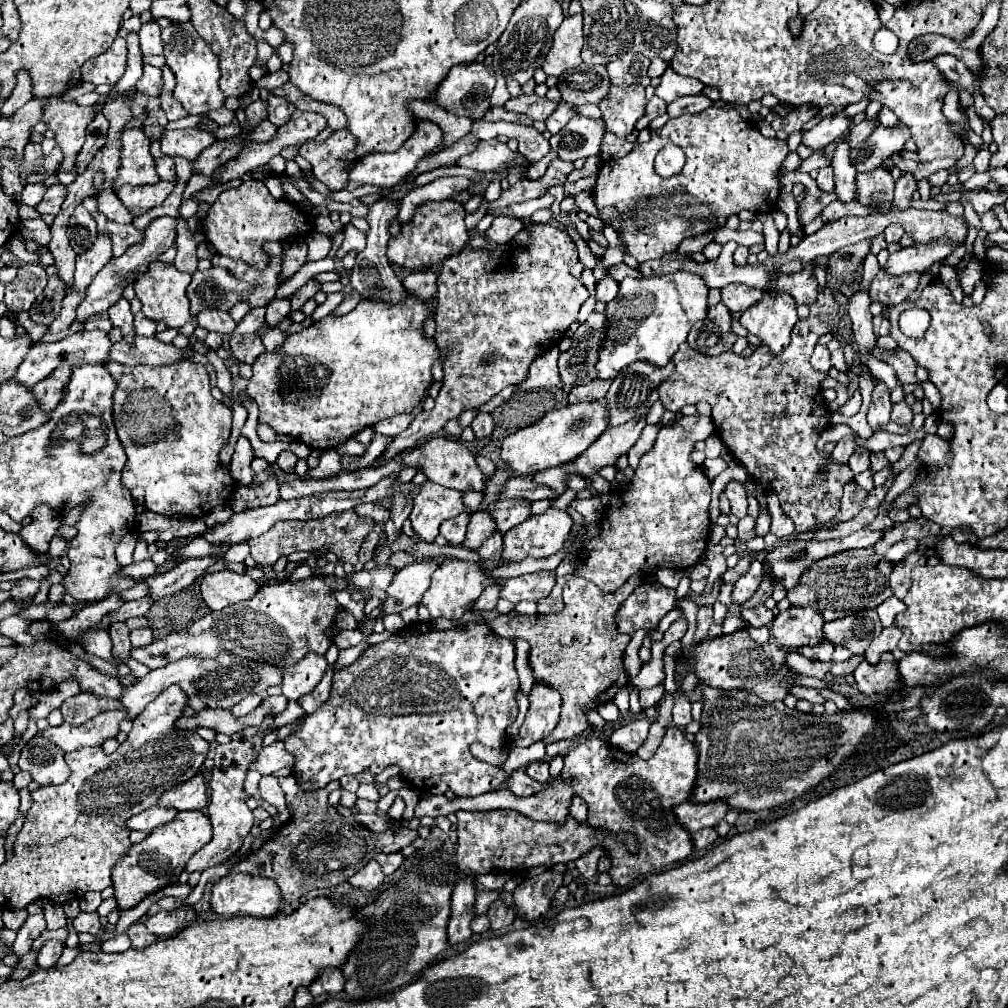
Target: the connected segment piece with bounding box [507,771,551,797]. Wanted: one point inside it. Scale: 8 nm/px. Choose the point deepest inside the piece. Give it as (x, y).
(519, 782)

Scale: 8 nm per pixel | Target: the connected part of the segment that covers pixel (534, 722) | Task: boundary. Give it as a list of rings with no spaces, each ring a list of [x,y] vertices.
[[[535,683],[529,693],[529,711],[515,743],[521,747],[529,747],[547,737],[559,721],[559,709],[561,695],[545,683]]]

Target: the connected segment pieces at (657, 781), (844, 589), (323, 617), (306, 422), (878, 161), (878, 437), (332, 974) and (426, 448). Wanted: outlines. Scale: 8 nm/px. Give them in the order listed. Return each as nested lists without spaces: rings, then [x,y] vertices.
[[[669,727],[665,737],[647,761],[637,754],[625,753],[613,745],[603,735],[589,737],[565,755],[565,767],[561,779],[569,781],[573,791],[581,795],[589,805],[587,823],[593,827],[617,831],[631,831],[639,839],[639,853],[629,855],[625,847],[617,841],[607,841],[605,851],[611,859],[609,875],[615,885],[625,887],[637,877],[659,873],[671,865],[679,865],[693,851],[691,835],[675,823],[671,807],[689,799],[693,789],[697,769],[697,751],[691,741],[683,737],[683,731]]]
[[[853,549],[849,553],[837,553],[833,557],[825,557],[813,563],[805,577],[801,577],[801,585],[787,593],[787,599],[795,607],[813,607],[821,613],[825,621],[841,619],[847,615],[855,615],[865,609],[875,609],[893,593],[889,591],[889,575],[893,565],[887,559],[881,559],[867,549]]]
[[[313,579],[279,585],[265,583],[253,599],[233,603],[219,613],[211,611],[209,615],[197,619],[189,629],[171,633],[165,639],[155,639],[145,647],[133,647],[129,655],[149,669],[165,667],[189,655],[219,657],[221,653],[233,653],[251,661],[269,663],[277,669],[285,669],[299,663],[307,653],[327,653],[333,643],[327,631],[335,625],[339,607],[341,605],[329,585],[313,591]]]
[[[411,297],[407,299],[405,305],[387,305],[387,303],[371,303],[371,301],[361,301],[353,311],[349,311],[347,315],[327,315],[321,321],[293,333],[293,335],[285,335],[285,341],[275,349],[275,351],[265,351],[261,353],[255,363],[253,363],[253,377],[247,385],[247,393],[251,395],[251,399],[257,403],[259,407],[259,421],[267,423],[269,427],[273,427],[279,435],[287,435],[291,439],[297,439],[305,445],[309,445],[315,451],[329,451],[329,449],[337,449],[339,445],[343,445],[347,439],[351,439],[355,433],[359,433],[365,427],[373,427],[375,423],[379,423],[381,419],[399,415],[399,413],[411,413],[419,401],[423,399],[423,395],[427,393],[427,387],[431,385],[433,377],[431,377],[431,365],[435,359],[441,359],[441,353],[435,345],[435,339],[425,339],[423,337],[423,321],[425,315],[433,313],[433,307],[425,309],[423,305],[419,305],[419,301],[413,301]]]
[[[903,123],[897,129],[879,125],[861,145],[851,149],[851,163],[859,173],[873,171],[881,167],[887,157],[901,151],[909,137],[911,135]]]
[[[923,426],[916,431],[910,429],[909,433],[905,436],[880,430],[875,432],[874,435],[867,440],[858,438],[856,440],[855,452],[861,452],[864,447],[870,450],[870,454],[873,452],[884,452],[885,450],[896,446],[906,447],[917,439],[924,439],[925,436],[926,434]]]
[[[327,969],[309,987],[309,991],[311,991],[313,997],[319,997],[319,995],[337,995],[337,993],[343,993],[343,985],[345,985],[345,979],[343,979],[341,969]]]
[[[433,437],[425,443],[421,443],[419,447],[411,449],[409,453],[401,455],[405,465],[413,465],[419,467],[421,473],[427,475],[429,481],[439,483],[443,487],[449,489],[457,489],[457,491],[481,491],[483,483],[485,483],[485,475],[479,471],[477,463],[475,463],[475,455],[457,439],[447,439],[447,437]]]

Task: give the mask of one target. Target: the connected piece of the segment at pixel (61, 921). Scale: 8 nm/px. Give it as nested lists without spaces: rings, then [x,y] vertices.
[[[47,901],[47,903],[45,903],[43,913],[45,913],[45,921],[47,921],[47,929],[49,929],[49,931],[51,931],[51,929],[59,929],[59,927],[65,927],[65,925],[67,925],[67,917],[65,917],[65,913],[63,913],[63,907],[61,907],[61,905]]]

